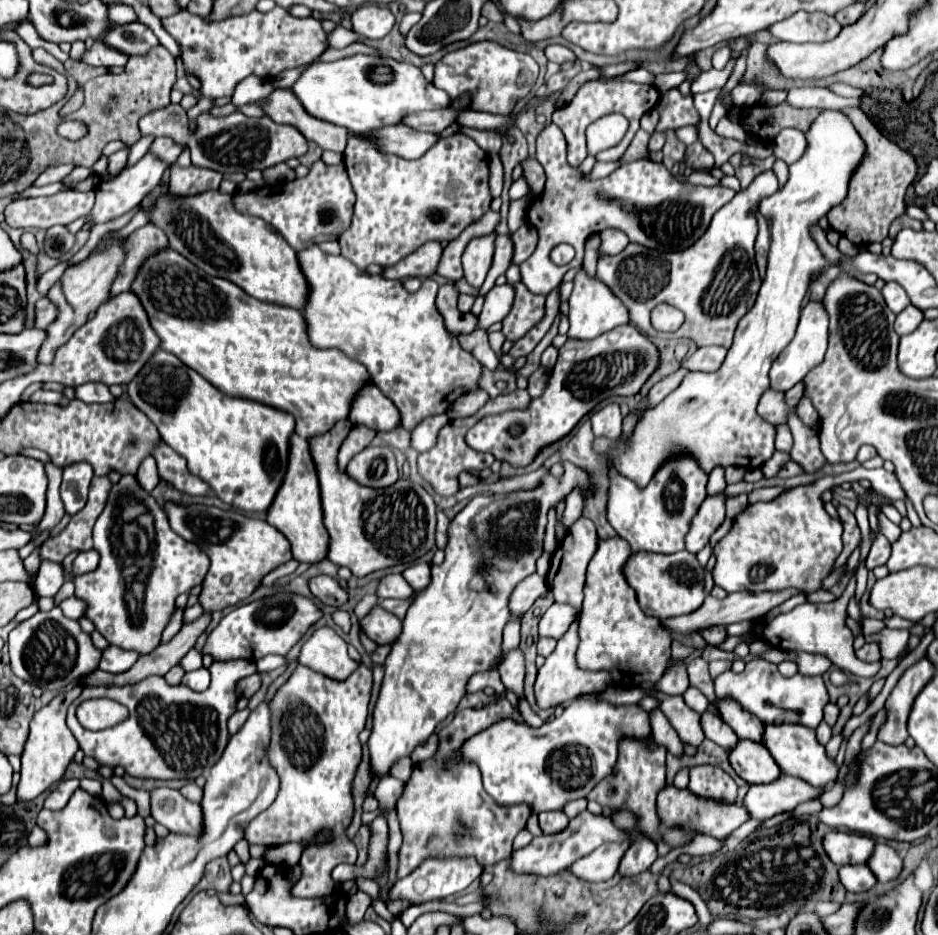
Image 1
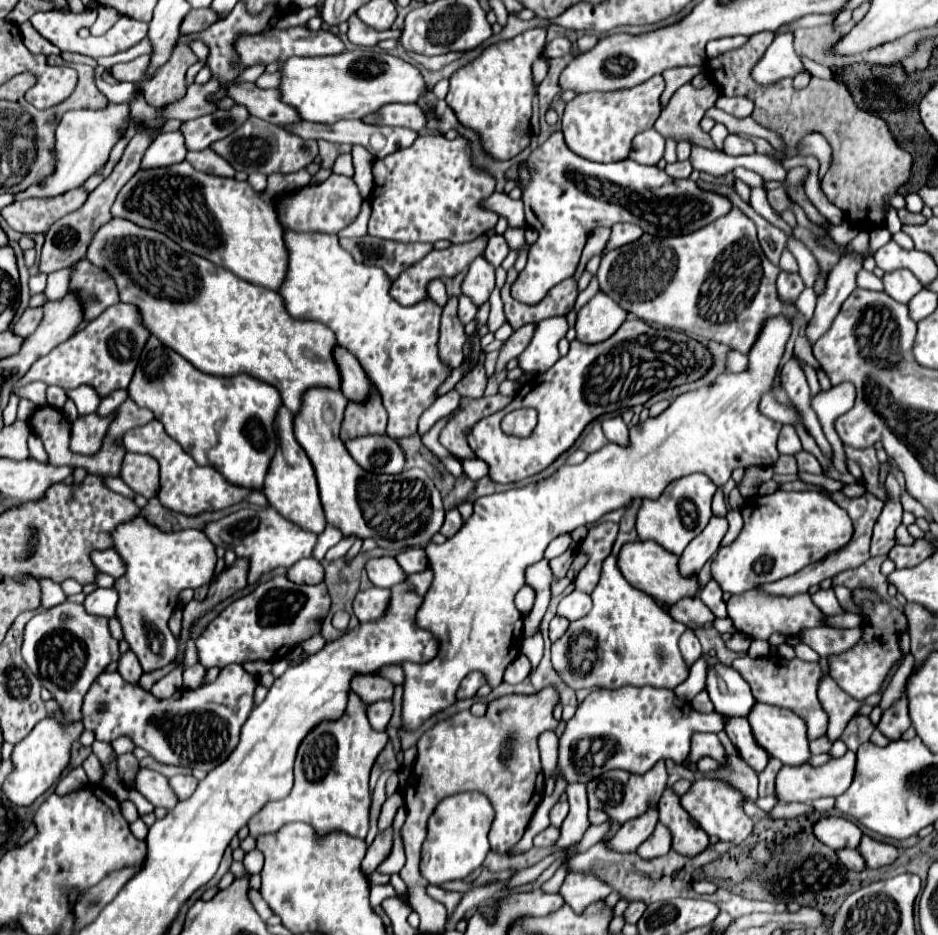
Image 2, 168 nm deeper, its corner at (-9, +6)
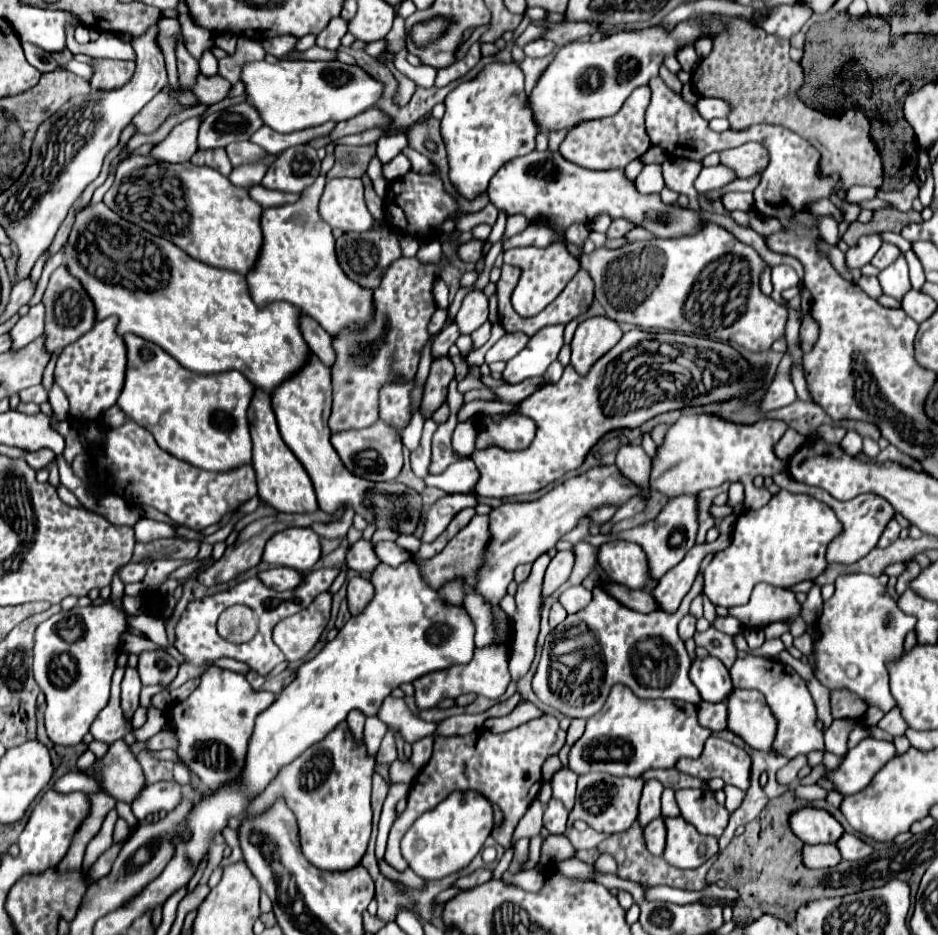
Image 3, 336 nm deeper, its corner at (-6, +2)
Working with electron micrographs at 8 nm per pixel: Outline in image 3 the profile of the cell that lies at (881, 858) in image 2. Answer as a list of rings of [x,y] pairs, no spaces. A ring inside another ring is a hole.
[[[845,833],[841,837],[841,841],[837,841],[837,847],[841,849],[841,855],[847,861],[859,861],[859,859],[865,859],[873,853],[871,845],[861,841],[857,835],[849,835],[849,833]]]

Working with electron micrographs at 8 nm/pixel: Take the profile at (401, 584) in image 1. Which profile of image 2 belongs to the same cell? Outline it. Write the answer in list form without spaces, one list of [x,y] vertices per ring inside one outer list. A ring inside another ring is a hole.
[[[390,555],[370,559],[364,569],[376,587],[386,587],[386,589],[390,589],[396,583],[402,583],[406,577],[400,565],[396,563],[396,559]]]

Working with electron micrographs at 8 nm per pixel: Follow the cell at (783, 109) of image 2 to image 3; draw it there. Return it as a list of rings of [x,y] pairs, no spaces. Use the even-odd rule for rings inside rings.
[[[733,21],[733,25],[729,25],[729,33],[713,39],[713,51],[705,59],[701,59],[699,67],[695,69],[693,83],[703,97],[721,97],[721,99],[731,103],[733,111],[729,115],[729,123],[737,131],[747,129],[751,125],[765,123],[765,125],[781,125],[785,129],[791,129],[799,137],[807,139],[821,156],[818,175],[828,176],[837,173],[841,177],[841,181],[843,181],[843,187],[839,193],[841,199],[851,185],[881,187],[883,161],[881,161],[877,143],[871,139],[869,117],[861,111],[855,111],[855,109],[847,109],[841,115],[827,115],[827,113],[821,113],[817,109],[807,107],[797,97],[797,89],[803,85],[803,71],[799,69],[799,63],[791,61],[791,57],[789,57],[789,41],[781,41],[781,37],[773,37],[759,27],[745,25],[745,21]]]

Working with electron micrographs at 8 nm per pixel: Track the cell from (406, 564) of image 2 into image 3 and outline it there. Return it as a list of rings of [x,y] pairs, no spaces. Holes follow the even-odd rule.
[[[391,541],[377,543],[377,545],[375,545],[375,553],[377,553],[377,557],[379,557],[383,563],[387,563],[387,565],[391,565],[391,567],[399,567],[399,565],[403,565],[405,561],[411,559],[411,553],[409,553],[409,551],[393,545]]]

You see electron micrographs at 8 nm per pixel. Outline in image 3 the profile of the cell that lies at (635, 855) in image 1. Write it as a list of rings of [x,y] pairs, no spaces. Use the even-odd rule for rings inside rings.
[[[659,817],[657,821],[651,821],[645,829],[643,829],[643,837],[645,837],[645,845],[649,849],[651,855],[663,855],[665,851],[665,823],[663,817]]]

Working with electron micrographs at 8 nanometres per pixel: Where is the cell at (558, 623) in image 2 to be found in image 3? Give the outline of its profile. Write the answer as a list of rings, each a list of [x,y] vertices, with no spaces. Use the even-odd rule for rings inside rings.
[[[555,601],[553,607],[551,607],[551,615],[549,615],[549,627],[555,629],[559,623],[565,621],[565,617],[567,617],[567,611],[561,607],[559,601]]]

